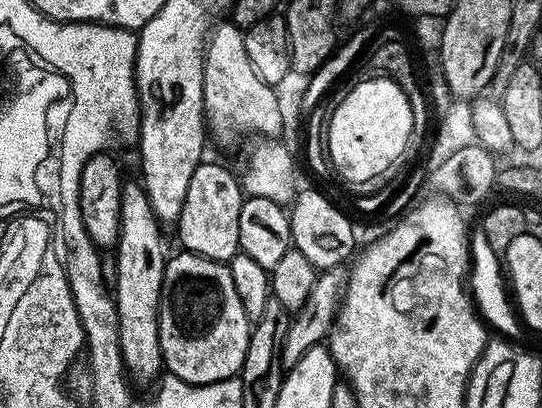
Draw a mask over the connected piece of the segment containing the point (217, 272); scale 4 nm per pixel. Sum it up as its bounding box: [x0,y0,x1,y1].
[159,250,251,385]

